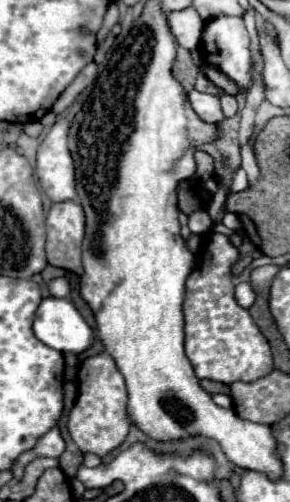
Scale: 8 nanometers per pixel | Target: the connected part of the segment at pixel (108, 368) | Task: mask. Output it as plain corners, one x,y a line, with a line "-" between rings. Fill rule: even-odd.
107,352
87,358
77,372
79,396
69,414
69,434
77,448
87,454
93,452
97,456
107,456
111,450
119,448
129,432
129,416
125,412
127,406
127,390
121,372
117,370
113,358

